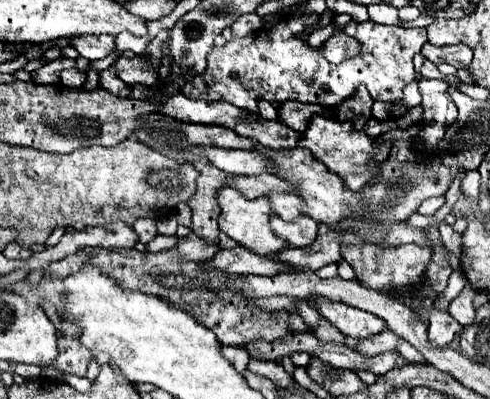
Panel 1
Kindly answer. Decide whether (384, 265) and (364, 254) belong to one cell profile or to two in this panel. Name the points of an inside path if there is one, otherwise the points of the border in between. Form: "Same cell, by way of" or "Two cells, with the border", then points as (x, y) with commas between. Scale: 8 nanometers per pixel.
Same cell, by way of (378, 251)

